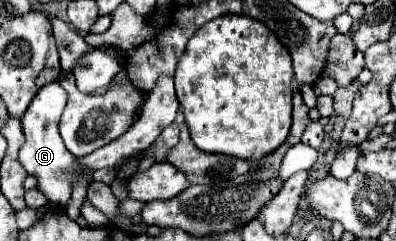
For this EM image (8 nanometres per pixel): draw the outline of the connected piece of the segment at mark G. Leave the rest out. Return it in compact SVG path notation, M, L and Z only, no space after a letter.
M52 82L52 84L46 84L34 96L32 104L28 106L28 110L22 118L26 142L20 148L20 164L24 166L24 170L28 174L32 174L38 180L36 188L56 206L66 206L68 204L70 194L72 194L72 186L74 186L74 182L80 174L88 176L88 184L94 182L92 172L78 168L78 158L66 150L66 146L60 138L58 122L60 122L60 116L64 112L64 106L66 106L66 90L58 82Z

